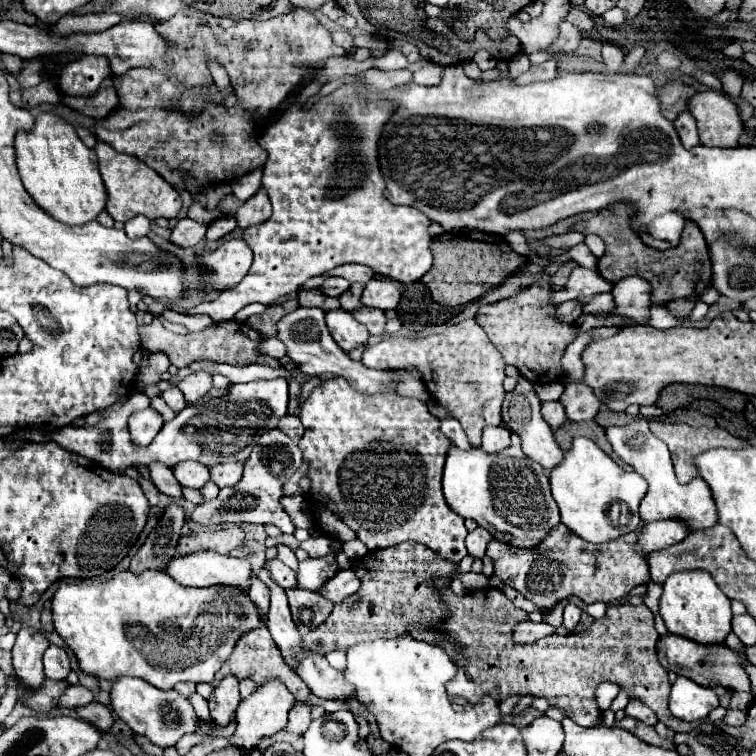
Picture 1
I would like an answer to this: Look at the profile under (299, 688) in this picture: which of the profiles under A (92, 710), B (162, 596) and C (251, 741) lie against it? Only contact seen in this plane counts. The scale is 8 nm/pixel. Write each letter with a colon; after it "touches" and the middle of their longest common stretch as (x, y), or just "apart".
A: apart
B: touches (233, 649)
C: touches (282, 683)

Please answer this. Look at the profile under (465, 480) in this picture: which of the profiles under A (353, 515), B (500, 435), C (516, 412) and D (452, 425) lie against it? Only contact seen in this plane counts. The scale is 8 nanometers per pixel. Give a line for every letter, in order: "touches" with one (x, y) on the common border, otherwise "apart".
A: touches (442, 488)
B: touches (500, 450)
C: touches (526, 454)
D: touches (462, 449)

